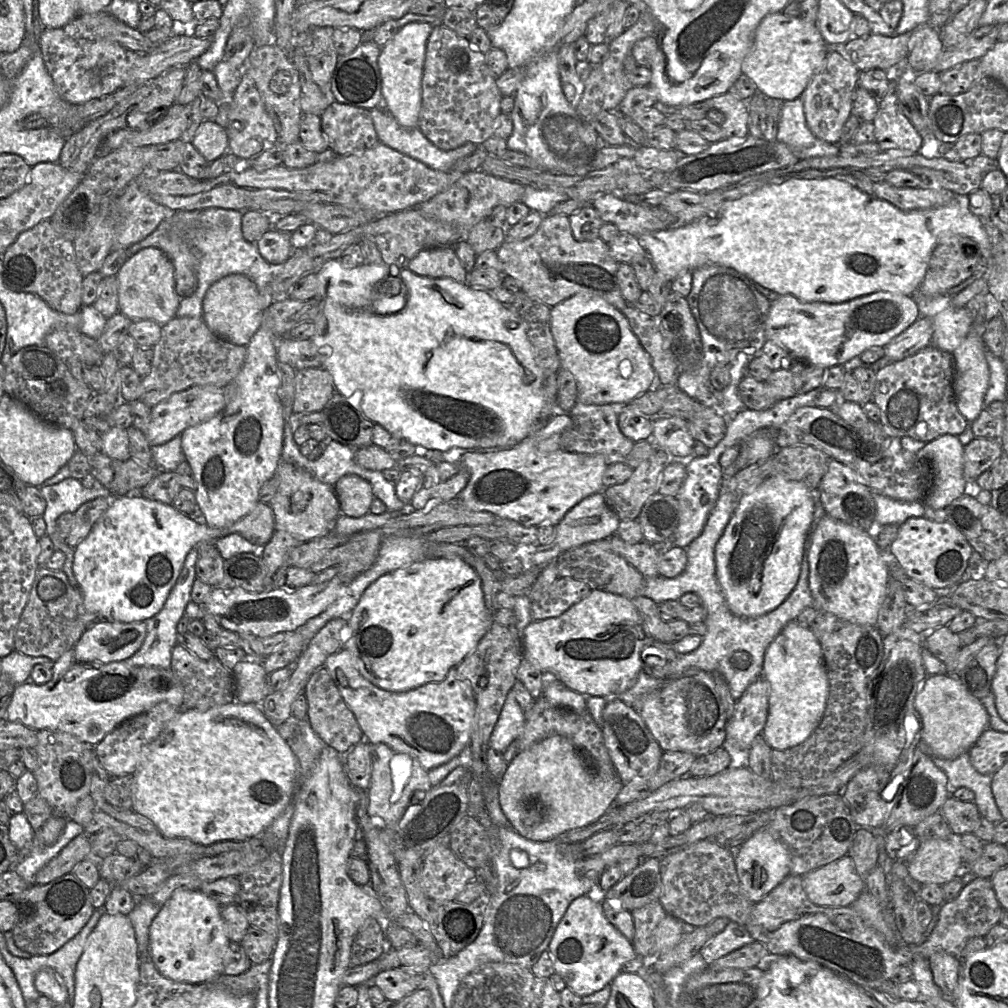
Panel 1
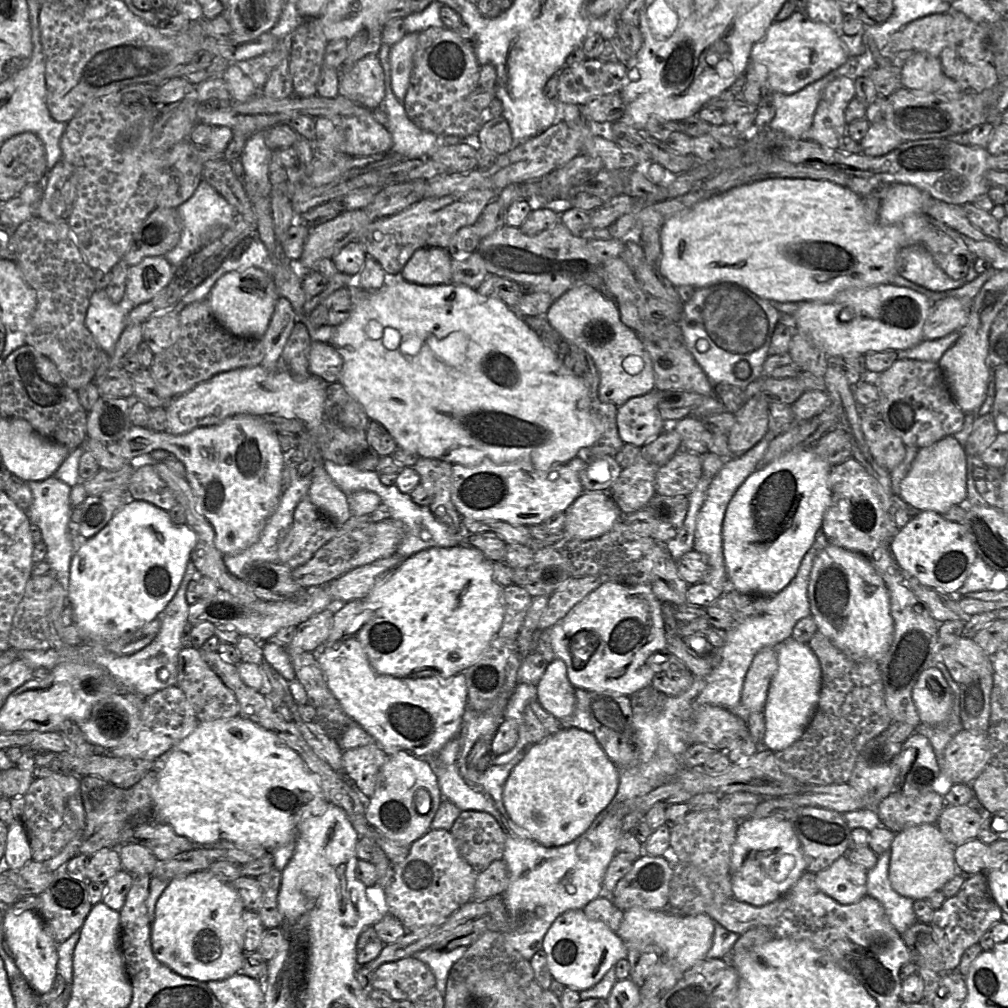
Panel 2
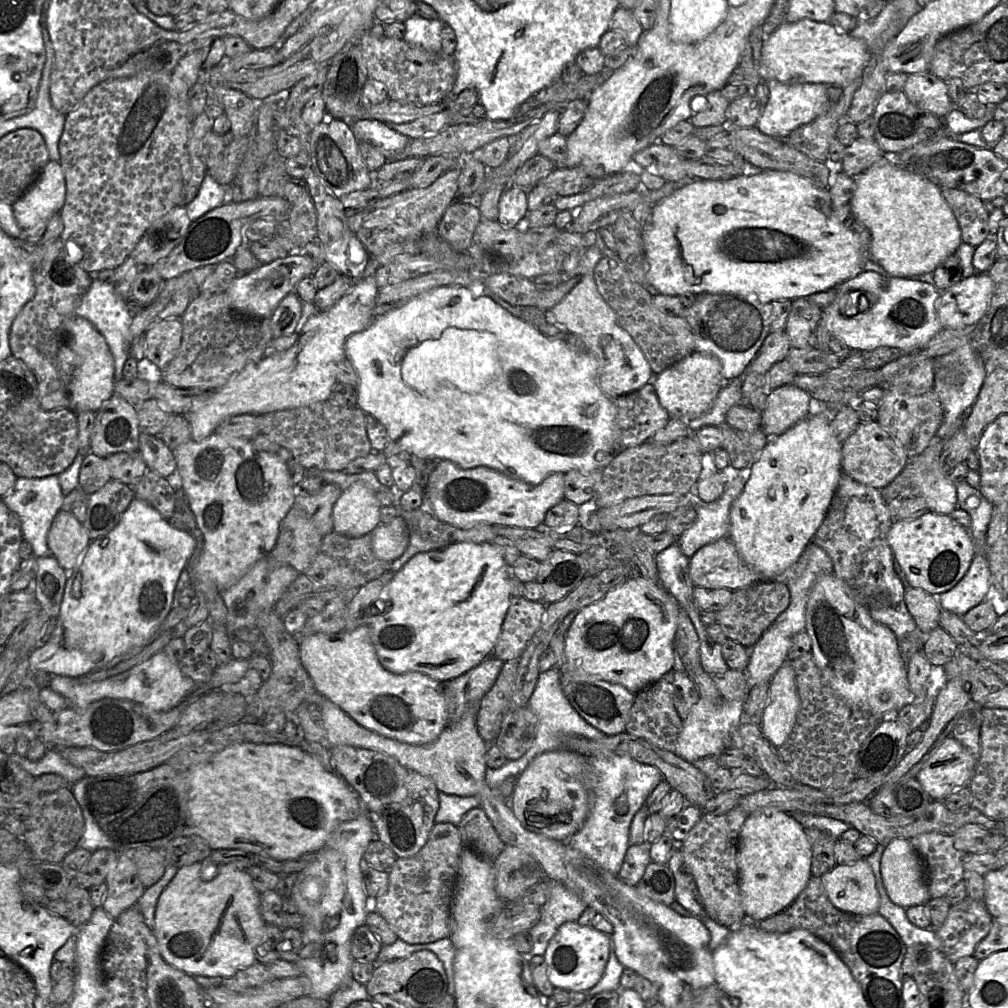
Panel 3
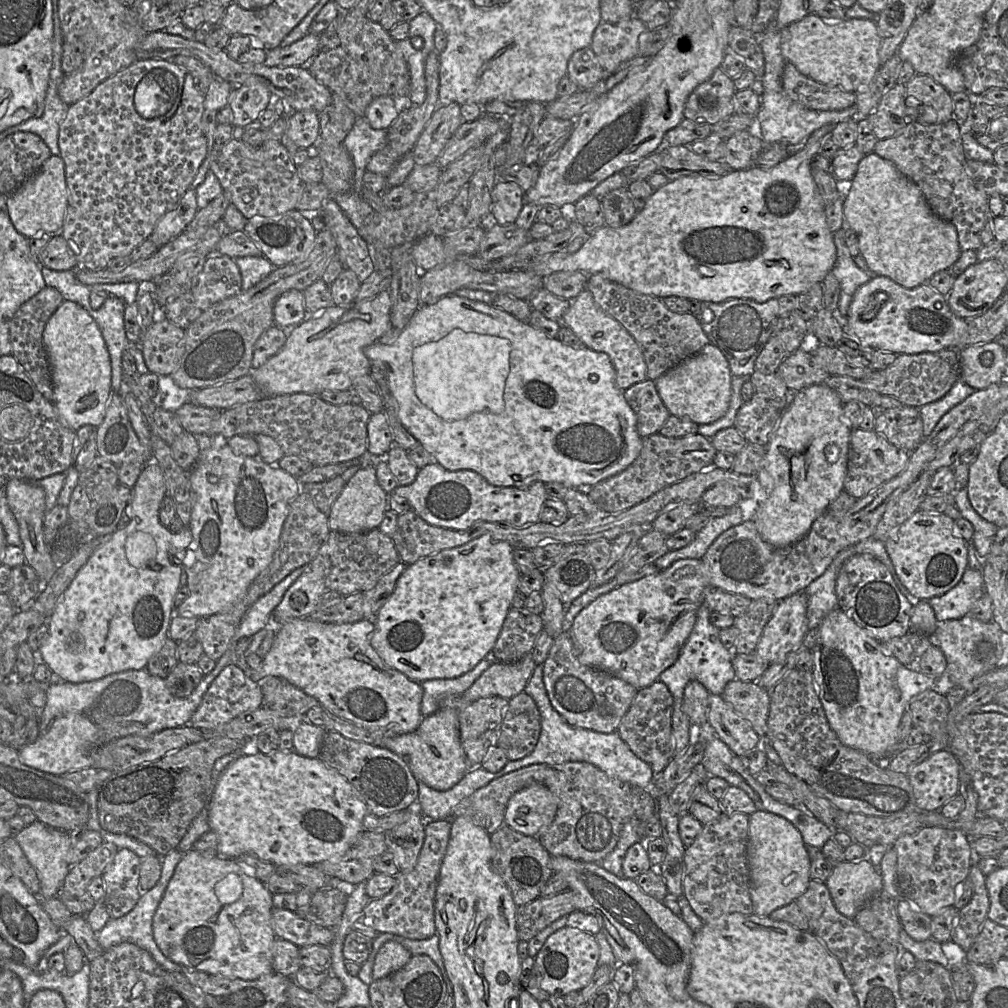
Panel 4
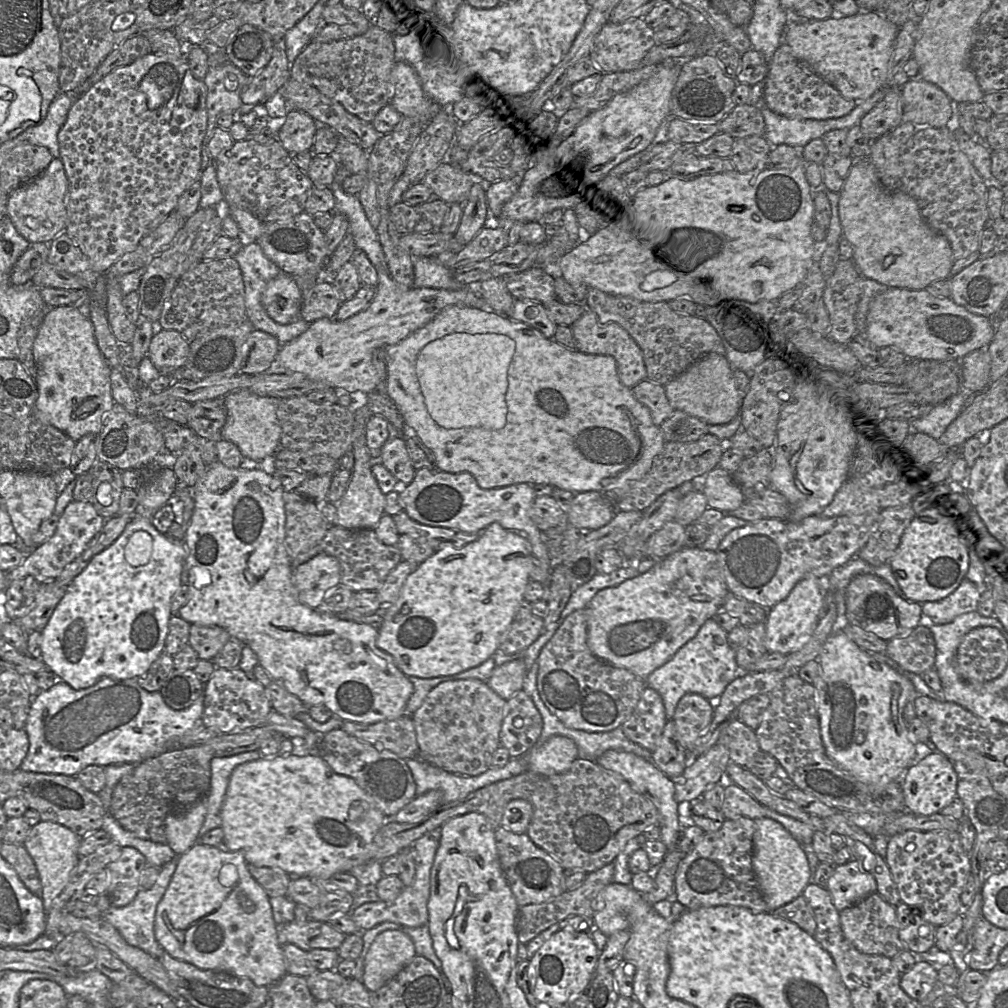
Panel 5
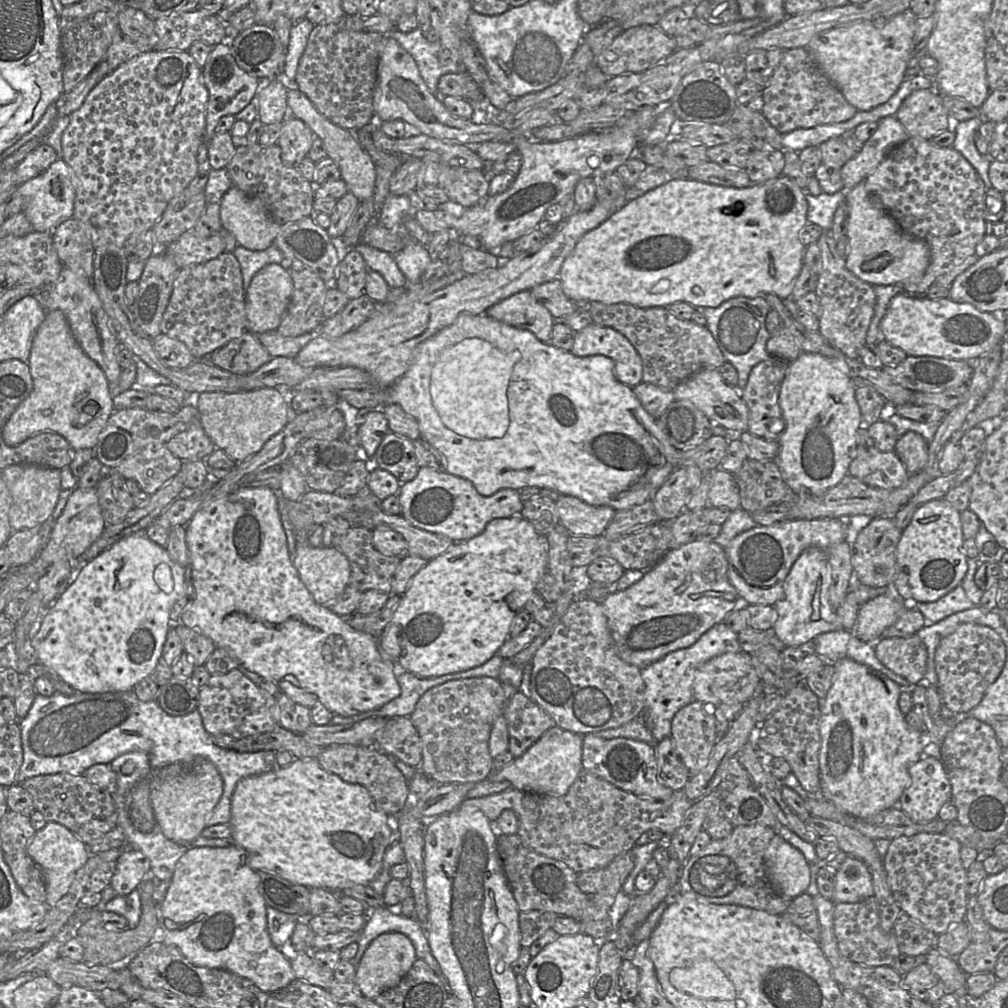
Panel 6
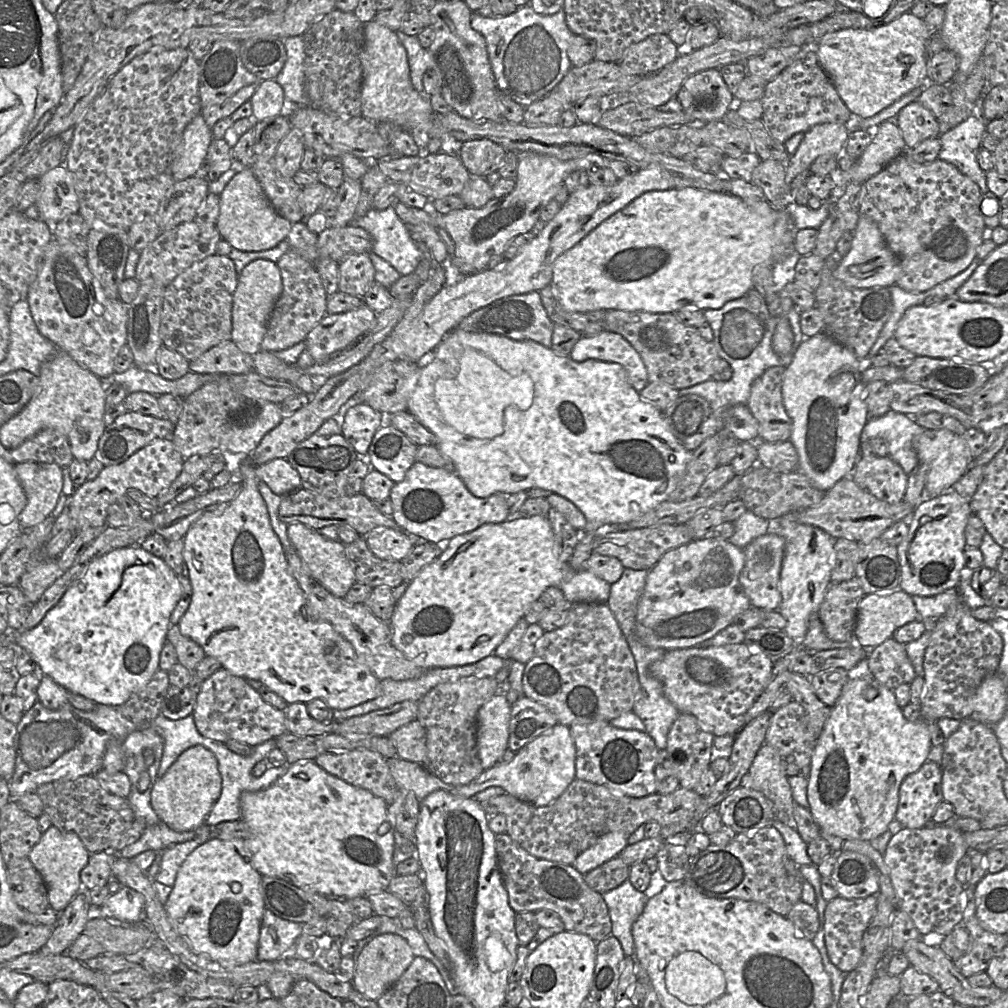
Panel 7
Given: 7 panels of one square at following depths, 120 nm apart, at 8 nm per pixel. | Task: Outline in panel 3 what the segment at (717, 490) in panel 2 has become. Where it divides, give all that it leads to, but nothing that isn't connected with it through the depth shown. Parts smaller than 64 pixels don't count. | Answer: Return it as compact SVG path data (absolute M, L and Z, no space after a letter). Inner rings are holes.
M750 468L741 472L725 485L723 494L712 502L696 508L694 524L678 537L683 554L691 558L703 546L729 536L730 510L750 476Z

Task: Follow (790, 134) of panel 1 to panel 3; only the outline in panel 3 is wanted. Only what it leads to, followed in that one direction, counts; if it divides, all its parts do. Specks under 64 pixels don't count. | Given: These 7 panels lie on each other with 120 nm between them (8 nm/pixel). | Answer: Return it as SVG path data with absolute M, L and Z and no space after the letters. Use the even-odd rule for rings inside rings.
M774 78L766 80L769 99L762 107L762 112L755 127L763 134L776 139L786 139L797 127L811 122L823 115L841 95L843 87L828 83L793 83L786 84Z

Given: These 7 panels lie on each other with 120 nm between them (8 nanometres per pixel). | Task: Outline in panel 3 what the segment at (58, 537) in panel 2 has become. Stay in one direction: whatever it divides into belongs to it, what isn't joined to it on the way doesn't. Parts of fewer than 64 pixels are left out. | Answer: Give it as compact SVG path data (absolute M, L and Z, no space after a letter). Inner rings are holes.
M58 475L44 477L17 477L13 490L1 497L8 508L20 519L23 540L32 545L33 556L46 557L51 554L47 534L64 499Z

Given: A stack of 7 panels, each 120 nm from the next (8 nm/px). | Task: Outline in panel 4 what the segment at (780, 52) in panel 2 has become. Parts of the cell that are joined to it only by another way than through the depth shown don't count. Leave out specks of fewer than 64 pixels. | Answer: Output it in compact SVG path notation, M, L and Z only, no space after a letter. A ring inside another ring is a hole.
M811 14L782 30L781 51L785 61L816 82L847 92L857 93L870 83L882 65L879 48L880 37L874 20L847 18L831 22Z

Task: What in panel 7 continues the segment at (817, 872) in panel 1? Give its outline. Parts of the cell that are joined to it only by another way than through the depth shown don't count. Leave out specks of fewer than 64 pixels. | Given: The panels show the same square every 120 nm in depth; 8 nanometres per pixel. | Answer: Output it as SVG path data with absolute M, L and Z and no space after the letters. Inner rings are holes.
M857 852L837 853L829 877L838 895L846 899L865 898L879 893L880 885L871 861Z

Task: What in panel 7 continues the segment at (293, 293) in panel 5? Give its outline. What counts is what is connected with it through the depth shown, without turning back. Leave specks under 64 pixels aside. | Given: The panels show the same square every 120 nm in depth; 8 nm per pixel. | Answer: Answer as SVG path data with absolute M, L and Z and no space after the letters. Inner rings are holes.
M268 259L250 262L238 275L238 284L233 294L231 340L244 353L253 355L261 350L269 316L282 290L280 269Z

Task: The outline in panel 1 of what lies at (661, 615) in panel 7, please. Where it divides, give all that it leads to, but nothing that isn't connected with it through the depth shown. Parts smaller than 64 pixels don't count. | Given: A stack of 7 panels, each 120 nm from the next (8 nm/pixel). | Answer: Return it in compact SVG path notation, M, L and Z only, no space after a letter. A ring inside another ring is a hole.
M592 590L586 597L557 617L533 620L522 633L524 658L542 672L550 671L568 688L584 696L616 698L634 686L644 669L642 652L652 646L652 637L645 631L643 619L632 600L604 590Z

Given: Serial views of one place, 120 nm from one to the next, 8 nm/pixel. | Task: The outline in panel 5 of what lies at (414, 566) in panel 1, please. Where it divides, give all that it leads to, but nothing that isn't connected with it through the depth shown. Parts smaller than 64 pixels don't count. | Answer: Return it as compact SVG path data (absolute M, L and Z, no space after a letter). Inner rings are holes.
M493 522L484 531L480 533L477 540L465 545L462 548L446 547L419 564L417 568L406 578L399 596L394 603L385 605L384 620L379 629L376 646L391 655L397 667L407 677L434 678L439 676L450 676L458 674L470 668L474 668L491 658L499 648L503 636L514 621L517 608L524 600L524 592L529 578L530 557L532 556L532 547L525 535L518 531L511 531L503 528L499 523Z

